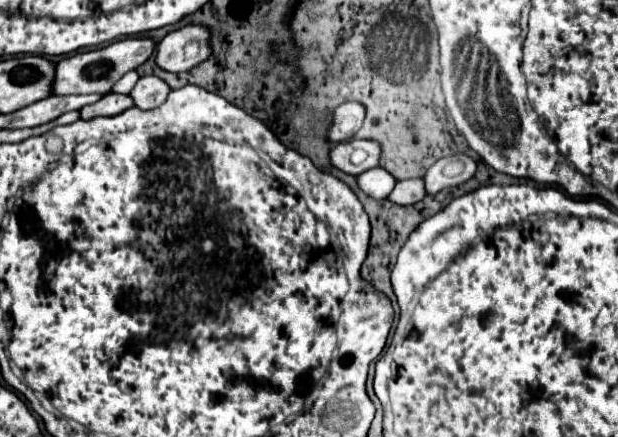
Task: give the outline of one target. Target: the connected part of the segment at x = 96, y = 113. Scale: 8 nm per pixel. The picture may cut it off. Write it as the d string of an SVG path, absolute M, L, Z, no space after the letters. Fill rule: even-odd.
M106 95L102 97L98 103L94 105L84 105L80 109L80 117L82 119L94 119L94 117L114 117L116 113L122 113L126 109L132 107L132 99L130 95Z

